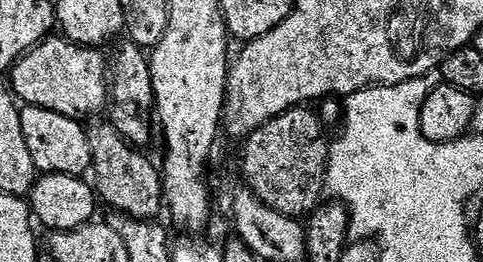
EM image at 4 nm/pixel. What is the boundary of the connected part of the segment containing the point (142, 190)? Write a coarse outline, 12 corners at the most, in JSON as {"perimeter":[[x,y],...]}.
{"perimeter":[[108,122],[88,125],[102,205],[163,212],[163,176]]}

